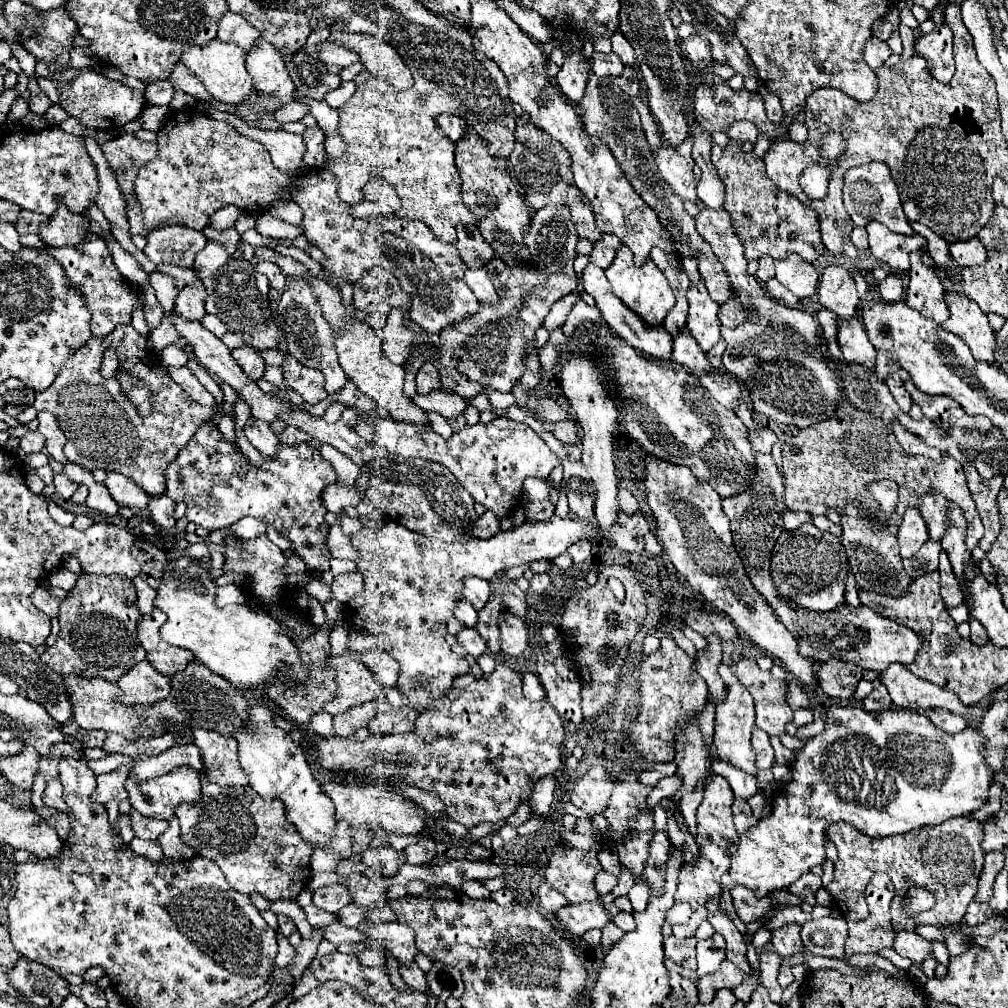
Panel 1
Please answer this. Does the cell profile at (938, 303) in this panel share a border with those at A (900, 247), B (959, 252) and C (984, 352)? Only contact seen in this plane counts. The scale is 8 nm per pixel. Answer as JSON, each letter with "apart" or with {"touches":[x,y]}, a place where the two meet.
{"A":{"touches":[921,260]},"B":"apart","C":{"touches":[948,308]}}

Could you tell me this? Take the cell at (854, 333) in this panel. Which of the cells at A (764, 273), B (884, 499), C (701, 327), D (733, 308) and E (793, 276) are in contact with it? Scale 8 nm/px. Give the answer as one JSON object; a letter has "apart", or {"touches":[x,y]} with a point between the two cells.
{"A":"apart","B":"apart","C":"apart","D":"apart","E":"apart"}

